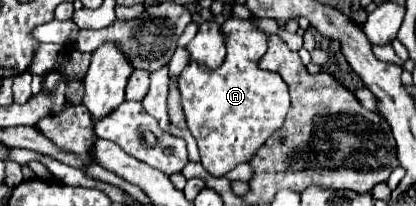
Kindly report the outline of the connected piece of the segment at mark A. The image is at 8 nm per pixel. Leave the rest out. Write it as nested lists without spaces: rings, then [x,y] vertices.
[[[228,17],[222,23],[222,29],[228,35],[228,53],[224,63],[216,71],[190,63],[178,77],[186,125],[198,143],[202,167],[212,177],[224,177],[236,165],[248,163],[266,139],[284,125],[290,107],[284,79],[278,73],[258,67],[268,45],[266,33],[256,25],[256,21]]]

